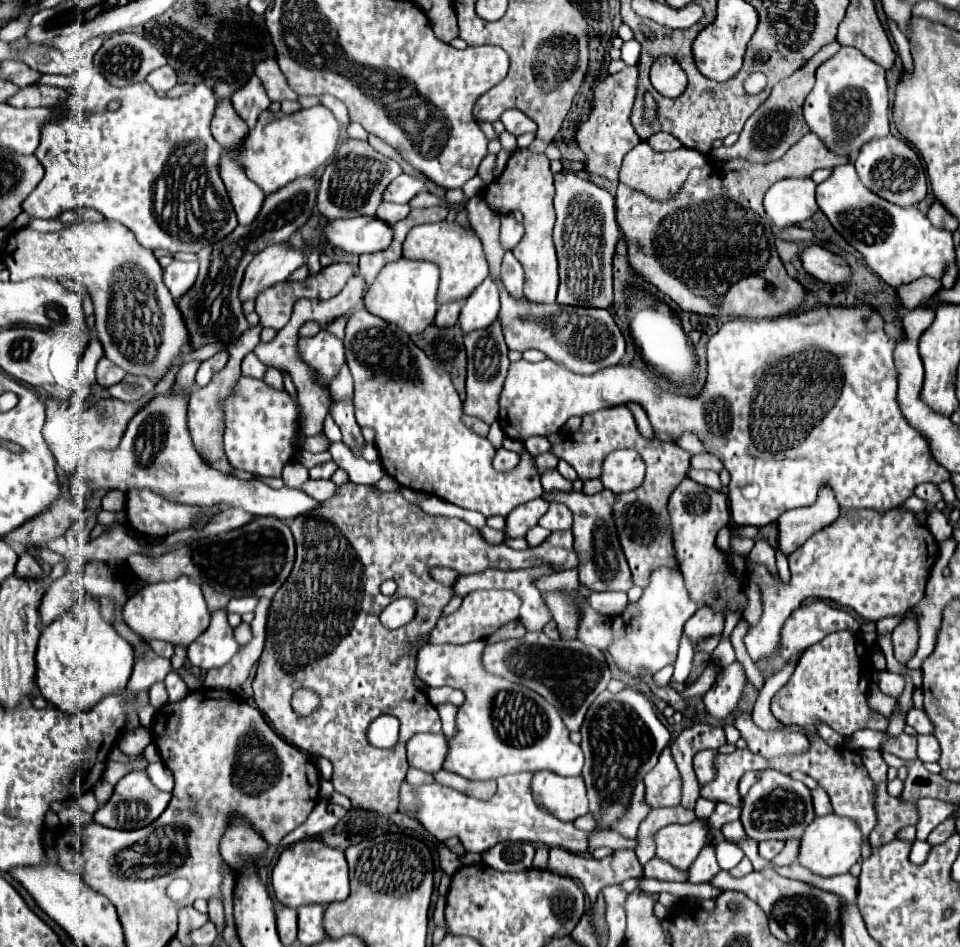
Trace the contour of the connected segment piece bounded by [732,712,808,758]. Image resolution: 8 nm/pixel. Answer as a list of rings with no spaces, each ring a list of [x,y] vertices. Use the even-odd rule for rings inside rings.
[[[752,712],[734,714],[732,724],[738,728],[742,738],[748,744],[748,750],[764,758],[774,758],[778,754],[796,754],[806,750],[808,740],[802,732],[790,730],[762,730],[754,724]]]

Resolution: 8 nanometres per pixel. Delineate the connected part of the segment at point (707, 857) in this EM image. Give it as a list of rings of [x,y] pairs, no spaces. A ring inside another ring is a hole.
[[[706,844],[698,858],[690,864],[690,882],[710,882],[714,878],[714,874],[720,870],[718,862],[716,862],[716,852],[714,852],[714,844]]]

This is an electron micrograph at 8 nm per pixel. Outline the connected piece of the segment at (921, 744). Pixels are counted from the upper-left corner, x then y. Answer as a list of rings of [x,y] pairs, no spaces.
[[[918,736],[918,758],[922,762],[938,762],[940,746],[934,736]]]

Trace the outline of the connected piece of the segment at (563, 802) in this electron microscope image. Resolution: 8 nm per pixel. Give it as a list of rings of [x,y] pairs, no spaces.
[[[536,772],[530,782],[536,804],[546,808],[558,820],[574,822],[588,812],[586,786],[580,776],[562,778],[550,772]]]

